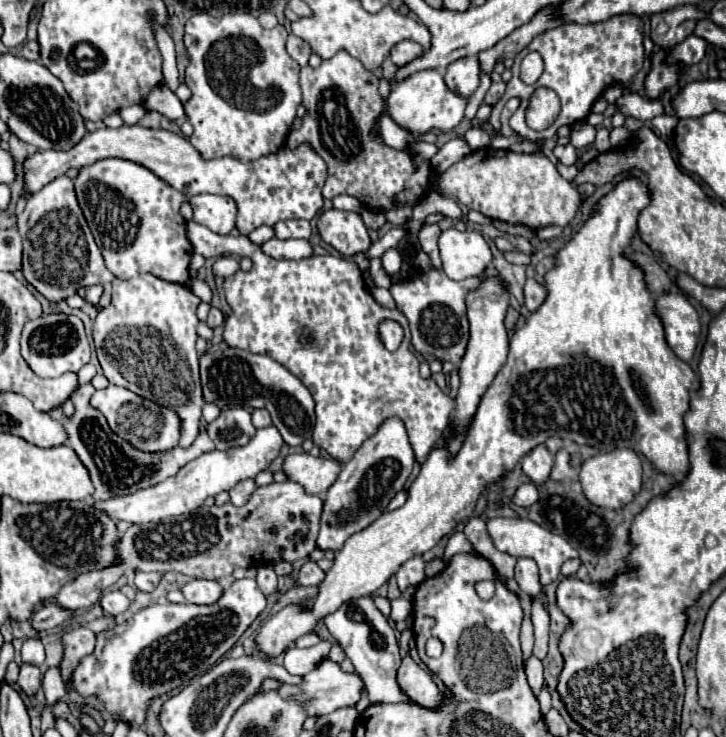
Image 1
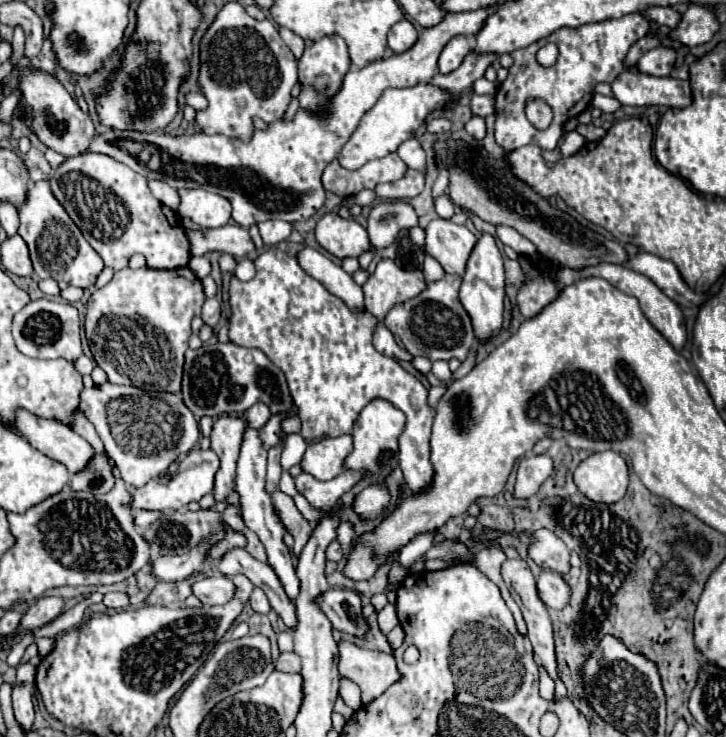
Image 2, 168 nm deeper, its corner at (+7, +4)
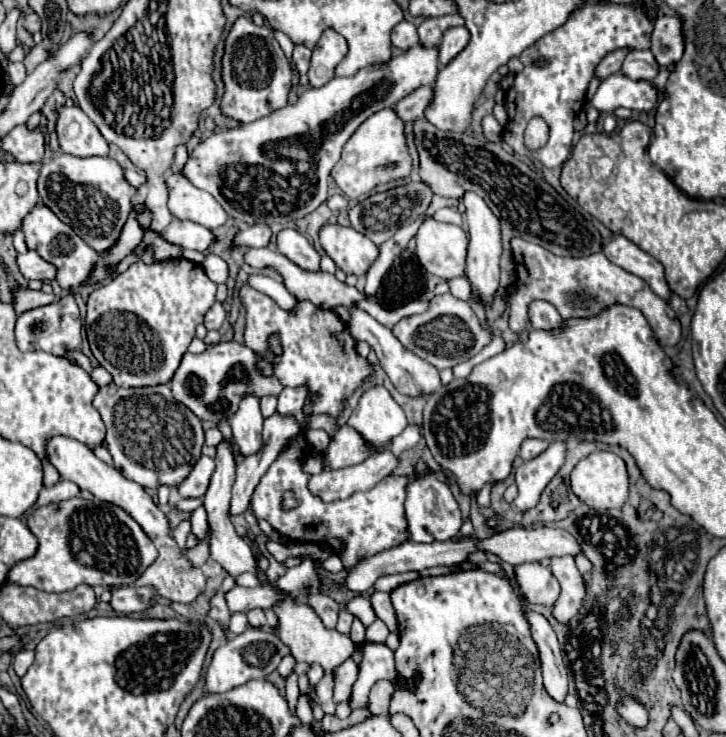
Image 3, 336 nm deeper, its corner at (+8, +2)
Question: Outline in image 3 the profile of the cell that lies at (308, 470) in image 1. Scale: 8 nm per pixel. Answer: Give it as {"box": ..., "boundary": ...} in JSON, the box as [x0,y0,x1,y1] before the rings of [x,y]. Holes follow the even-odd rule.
{"box":[324,426,370,470],"boundary":[[[342,426],[324,450],[324,470],[342,470],[352,464],[360,464],[370,456],[370,448],[362,444],[362,436],[350,426]]]}

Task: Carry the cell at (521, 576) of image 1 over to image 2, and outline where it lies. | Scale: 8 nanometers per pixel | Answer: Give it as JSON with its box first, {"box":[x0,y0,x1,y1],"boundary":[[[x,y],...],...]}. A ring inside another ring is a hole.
{"box":[501,558,565,694],"boundary":[[[515,558],[515,560],[505,560],[503,566],[501,566],[501,576],[505,580],[505,584],[509,586],[510,594],[516,601],[517,606],[521,608],[521,614],[523,614],[523,620],[527,624],[527,638],[531,640],[533,644],[533,650],[535,650],[535,656],[539,660],[539,664],[547,670],[547,674],[555,680],[555,690],[557,694],[565,694],[565,684],[563,680],[559,678],[559,668],[557,668],[557,662],[555,662],[555,642],[553,642],[553,626],[551,626],[551,618],[549,618],[549,612],[547,612],[547,606],[541,602],[541,598],[537,596],[537,588],[535,588],[535,576],[531,574],[529,566],[521,560],[521,558]]]}

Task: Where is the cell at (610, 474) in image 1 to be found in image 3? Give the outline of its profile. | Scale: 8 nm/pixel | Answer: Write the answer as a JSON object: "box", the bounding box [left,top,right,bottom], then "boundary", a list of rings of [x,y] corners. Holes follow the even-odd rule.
{"box":[570,450,628,508],"boundary":[[[608,450],[592,452],[586,456],[586,460],[580,460],[570,476],[572,492],[592,508],[622,508],[622,504],[628,498],[628,474],[626,464],[620,456]]]}

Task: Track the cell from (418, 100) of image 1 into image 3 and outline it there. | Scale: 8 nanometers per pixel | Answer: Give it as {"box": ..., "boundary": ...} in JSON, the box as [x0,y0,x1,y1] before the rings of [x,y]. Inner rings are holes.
{"box":[332,106,412,200],"boundary":[[[390,106],[372,114],[366,122],[360,124],[354,136],[346,142],[342,158],[334,166],[332,176],[348,198],[358,200],[360,196],[370,194],[378,184],[388,184],[392,180],[406,180],[410,172],[412,172],[412,158],[408,156],[404,122],[396,114],[394,106]],[[388,162],[398,162],[398,168],[384,168],[384,164]]]}

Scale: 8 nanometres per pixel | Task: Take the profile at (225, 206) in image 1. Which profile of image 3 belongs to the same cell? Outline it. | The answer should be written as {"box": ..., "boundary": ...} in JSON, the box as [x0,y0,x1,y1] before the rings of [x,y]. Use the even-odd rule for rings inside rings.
{"box":[166,144,228,230],"boundary":[[[184,144],[176,146],[174,170],[172,170],[172,174],[166,176],[168,208],[180,220],[190,220],[190,222],[196,222],[196,224],[202,224],[202,226],[214,230],[214,228],[222,226],[228,216],[224,212],[224,208],[214,200],[214,196],[210,196],[204,190],[198,190],[182,174],[178,174],[178,170],[182,168],[182,164],[186,160],[188,160],[186,146]]]}

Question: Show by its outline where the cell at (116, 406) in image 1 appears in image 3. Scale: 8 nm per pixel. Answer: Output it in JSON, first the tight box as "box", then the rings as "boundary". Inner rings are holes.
{"box":[92,384,202,488],"boundary":[[[114,384],[100,388],[92,400],[106,426],[106,446],[114,458],[114,466],[142,488],[158,488],[160,484],[176,486],[194,468],[202,448],[202,422],[174,400],[168,386],[150,388],[118,388]],[[170,418],[170,438],[166,434]],[[170,444],[170,450],[168,450]],[[166,452],[170,456],[166,456]]]}

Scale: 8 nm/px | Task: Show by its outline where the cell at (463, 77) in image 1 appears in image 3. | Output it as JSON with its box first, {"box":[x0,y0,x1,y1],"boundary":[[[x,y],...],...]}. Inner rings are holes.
{"box":[440,28,470,66],"boundary":[[[448,28],[440,42],[440,64],[446,66],[456,58],[468,44],[470,32],[466,28]]]}

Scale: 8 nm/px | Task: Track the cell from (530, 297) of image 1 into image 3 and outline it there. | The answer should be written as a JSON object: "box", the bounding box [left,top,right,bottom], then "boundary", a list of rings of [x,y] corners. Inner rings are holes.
{"box":[528,300,562,328],"boundary":[[[532,300],[528,306],[528,318],[532,328],[556,328],[562,324],[558,310],[546,300]]]}

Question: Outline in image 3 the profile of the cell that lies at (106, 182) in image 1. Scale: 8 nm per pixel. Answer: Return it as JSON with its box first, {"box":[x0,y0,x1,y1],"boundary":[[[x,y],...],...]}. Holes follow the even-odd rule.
{"box":[38,154,182,262],"boundary":[[[58,154],[50,162],[44,162],[40,168],[40,178],[38,178],[38,194],[40,200],[68,226],[74,228],[74,232],[98,254],[106,254],[120,238],[120,232],[130,218],[132,212],[136,212],[136,220],[140,228],[144,230],[142,242],[134,248],[136,256],[142,256],[148,248],[154,254],[154,262],[162,260],[174,260],[182,258],[182,248],[178,244],[172,244],[162,238],[160,232],[152,230],[152,212],[140,204],[134,206],[132,198],[136,196],[136,188],[128,184],[124,178],[124,170],[120,164],[108,156],[88,156],[88,158],[78,158],[72,154]]]}

